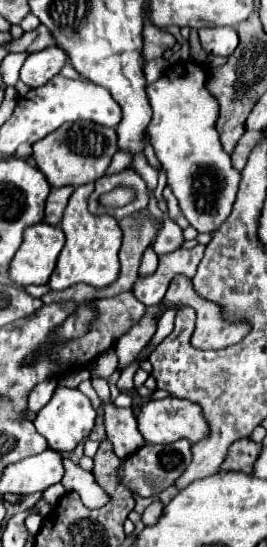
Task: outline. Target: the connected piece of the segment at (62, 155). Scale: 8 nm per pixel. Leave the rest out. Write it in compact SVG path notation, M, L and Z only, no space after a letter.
M73 121L61 125L57 131L49 133L49 137L37 141L33 145L33 159L37 167L45 173L51 187L63 185L85 185L101 179L117 151L117 133L111 127L103 127L91 121Z

